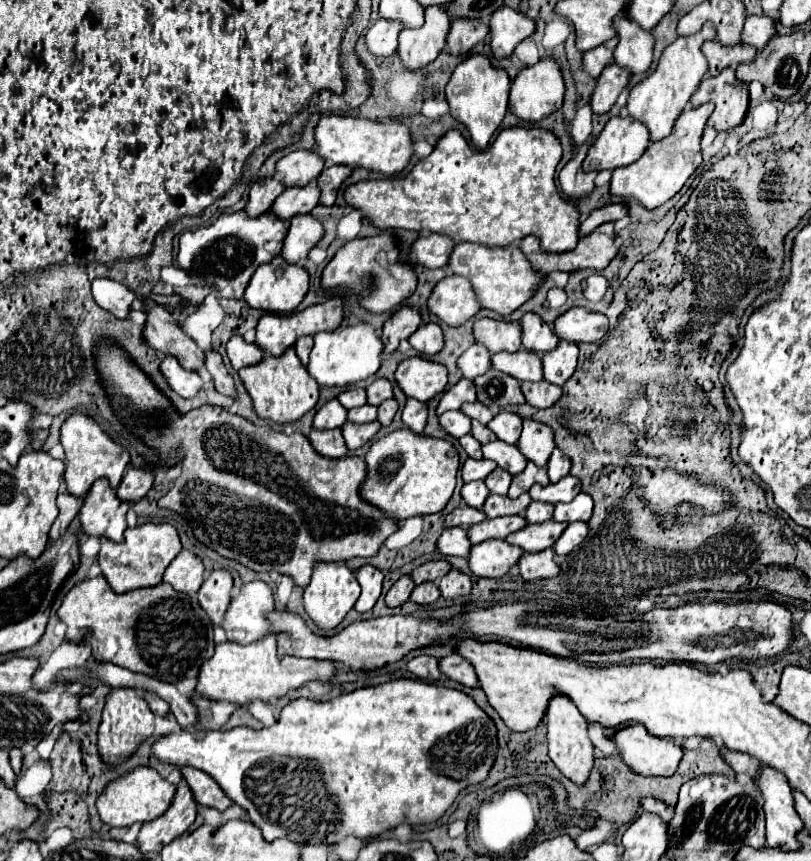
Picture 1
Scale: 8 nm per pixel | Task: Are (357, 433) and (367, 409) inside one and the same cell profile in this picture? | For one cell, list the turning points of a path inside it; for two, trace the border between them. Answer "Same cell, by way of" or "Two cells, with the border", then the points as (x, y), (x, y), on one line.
Two cells, with the border (347, 421), (353, 422), (354, 424), (367, 424), (368, 422), (377, 421)

